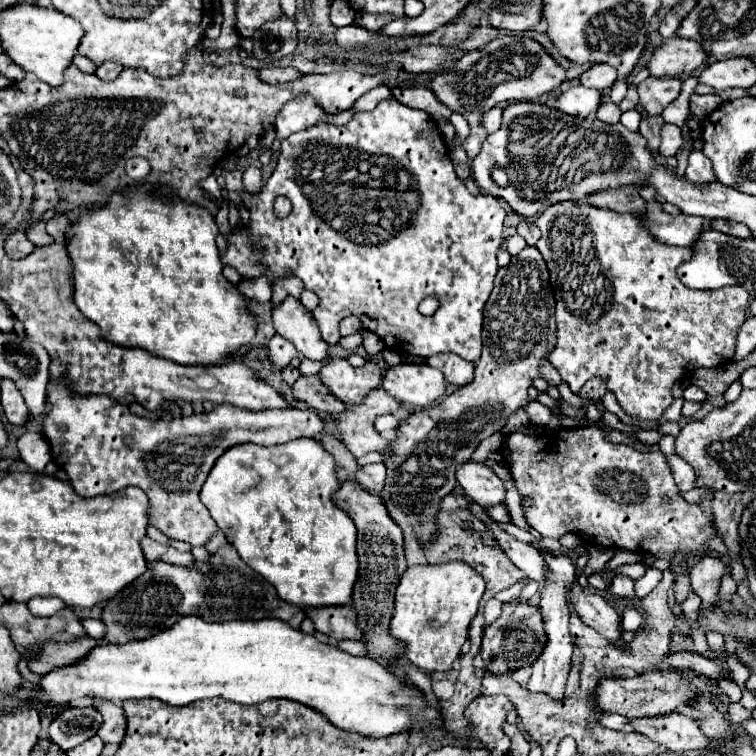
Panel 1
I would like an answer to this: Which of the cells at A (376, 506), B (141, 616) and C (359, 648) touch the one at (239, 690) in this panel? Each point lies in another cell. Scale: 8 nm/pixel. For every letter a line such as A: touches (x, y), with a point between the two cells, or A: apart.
A: touches (377, 660)
B: touches (204, 620)
C: touches (349, 653)

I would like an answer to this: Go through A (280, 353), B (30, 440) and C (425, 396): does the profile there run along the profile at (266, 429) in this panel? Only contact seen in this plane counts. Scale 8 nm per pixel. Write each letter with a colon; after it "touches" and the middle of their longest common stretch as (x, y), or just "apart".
A: apart
B: touches (48, 445)
C: apart

